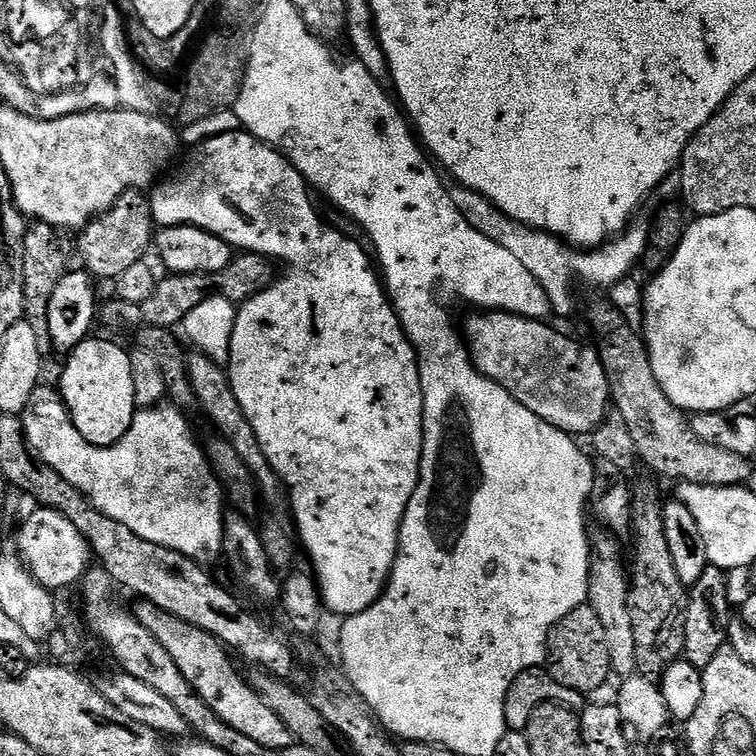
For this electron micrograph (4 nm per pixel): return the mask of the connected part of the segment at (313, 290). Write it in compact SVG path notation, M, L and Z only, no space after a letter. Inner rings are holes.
M237 130L202 141L189 152L192 153L184 160L184 172L170 177L169 180L161 179L151 189L152 223L160 228L188 224L192 228L201 228L214 234L219 240L225 240L233 249L241 253L255 254L269 261L270 259L288 260L288 269L285 270L281 280L276 280L273 284L271 281L257 296L252 296L239 305L230 338L226 371L234 398L246 422L251 426L264 456L268 459L268 468L280 479L288 495L294 528L295 531L296 528L300 531L299 543L304 543L308 548L316 548L312 552L312 564L316 567L314 575L323 607L327 611L329 608L334 615L340 616L339 618L357 616L380 599L380 593L388 583L392 564L396 560L396 550L400 544L400 523L404 520L404 511L408 508L416 484L420 481L420 451L424 441L424 399L420 393L420 370L416 367L416 349L404 334L404 328L400 325L396 309L392 307L392 301L388 298L377 269L375 267L372 269L368 265L369 253L365 245L358 244L350 237L343 236L338 229L320 221L320 216L316 213L311 198L308 197L309 185L275 148L251 139L243 130Z

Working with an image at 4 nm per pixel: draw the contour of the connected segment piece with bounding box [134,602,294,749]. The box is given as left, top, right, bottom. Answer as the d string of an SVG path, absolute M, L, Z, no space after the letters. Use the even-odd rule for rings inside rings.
M140 602L137 605L134 610L135 618L140 621L145 631L164 647L166 654L170 654L186 682L202 697L206 706L219 720L238 730L238 734L254 738L254 742L266 748L289 748L294 743L292 733L280 721L280 716L269 705L267 708L266 705L259 704L255 694L244 685L243 678L236 673L236 668L232 665L233 657L229 649L219 640L192 624L183 624L182 621L158 610L153 604Z

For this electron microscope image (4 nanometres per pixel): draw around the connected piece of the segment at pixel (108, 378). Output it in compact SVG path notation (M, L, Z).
M89 338L83 340L67 360L68 365L60 376L58 395L64 401L72 424L88 444L99 448L117 444L126 430L130 430L138 411L134 400L129 355L124 354L111 339Z

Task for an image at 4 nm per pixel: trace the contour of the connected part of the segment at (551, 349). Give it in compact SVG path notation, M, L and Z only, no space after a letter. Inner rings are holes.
M487 310L481 311L479 314L472 314L468 320L468 338L466 334L466 348L470 353L470 359L476 365L477 372L481 372L483 376L488 377L496 384L503 386L512 397L522 406L526 406L526 410L534 413L539 420L545 420L550 426L554 426L558 430L567 432L573 438L587 437L601 422L604 417L610 412L610 397L608 394L608 383L605 380L605 374L600 366L599 355L595 351L592 352L588 348L583 348L576 340L571 340L568 336L563 336L560 332L555 332L551 328L551 323L543 320L528 320L524 316L511 316L509 312L490 312Z

